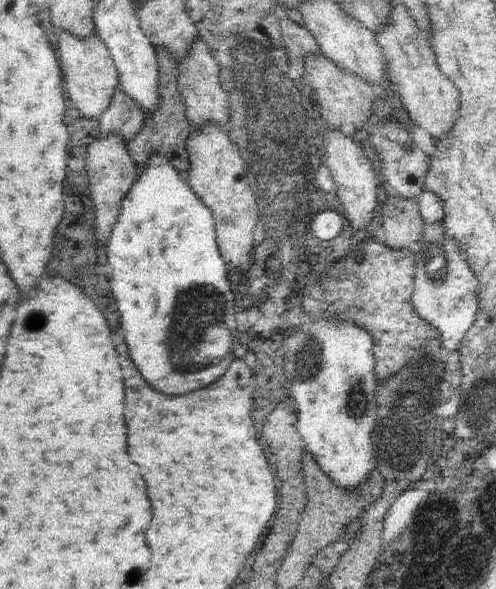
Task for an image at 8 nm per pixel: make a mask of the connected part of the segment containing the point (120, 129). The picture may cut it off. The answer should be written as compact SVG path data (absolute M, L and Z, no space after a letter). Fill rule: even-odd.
M118 84L111 97L109 109L96 121L98 135L110 136L112 132L118 132L127 143L143 129L144 115L141 105L127 97Z

